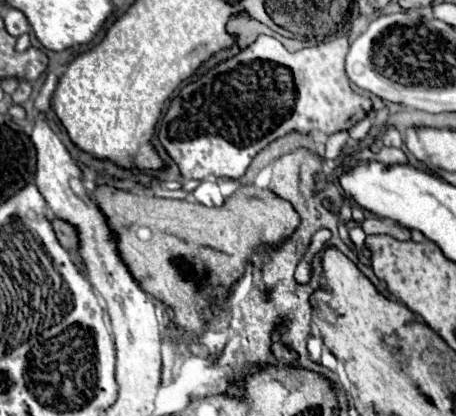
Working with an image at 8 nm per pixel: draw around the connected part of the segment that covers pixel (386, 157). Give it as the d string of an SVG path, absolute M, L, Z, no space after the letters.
M382 147L382 149L376 153L376 159L378 159L378 161L396 163L396 161L404 161L406 155L404 155L402 149L396 149L396 147Z

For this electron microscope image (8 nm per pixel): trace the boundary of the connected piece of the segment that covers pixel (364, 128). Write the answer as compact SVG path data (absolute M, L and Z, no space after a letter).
M366 117L362 121L358 122L352 128L348 130L348 133L351 138L359 141L367 136L370 131L372 121L370 118Z

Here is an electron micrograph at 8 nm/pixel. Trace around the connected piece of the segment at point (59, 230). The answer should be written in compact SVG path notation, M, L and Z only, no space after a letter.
M48 217L48 219L52 223L52 227L54 227L54 233L56 233L60 245L66 251L78 255L78 231L76 231L76 227L72 223L64 221L64 219L58 219L58 217Z

